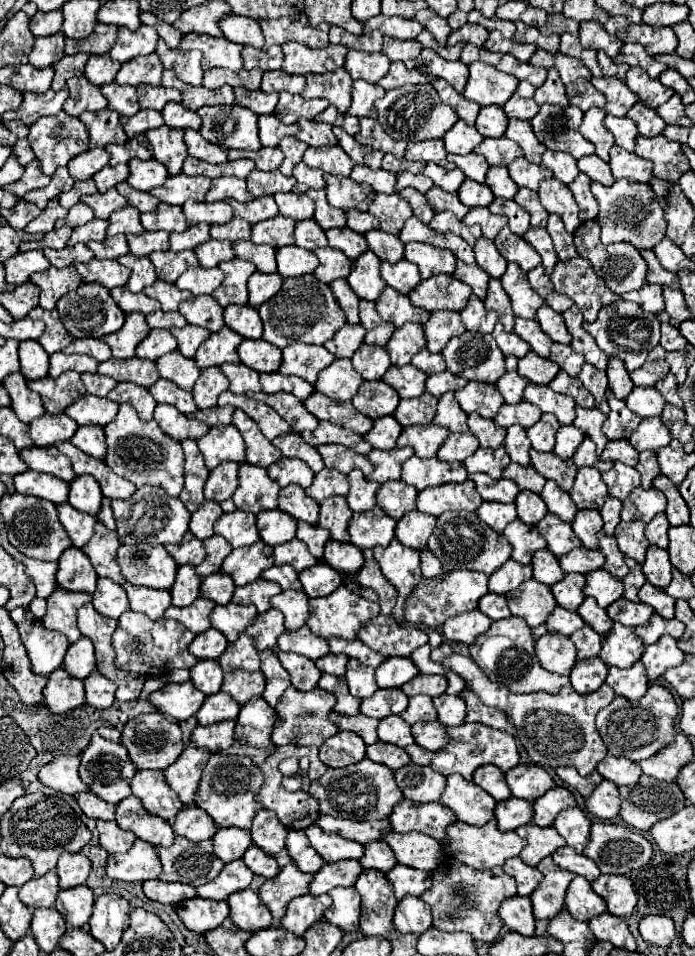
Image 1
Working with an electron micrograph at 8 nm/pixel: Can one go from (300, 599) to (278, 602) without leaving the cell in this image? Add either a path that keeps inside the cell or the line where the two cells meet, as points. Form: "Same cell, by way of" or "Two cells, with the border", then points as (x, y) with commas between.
Same cell, by way of (289, 605)

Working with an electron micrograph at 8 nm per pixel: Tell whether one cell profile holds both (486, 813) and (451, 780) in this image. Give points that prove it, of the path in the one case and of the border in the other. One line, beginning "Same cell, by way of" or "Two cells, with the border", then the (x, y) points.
Same cell, by way of (461, 805)

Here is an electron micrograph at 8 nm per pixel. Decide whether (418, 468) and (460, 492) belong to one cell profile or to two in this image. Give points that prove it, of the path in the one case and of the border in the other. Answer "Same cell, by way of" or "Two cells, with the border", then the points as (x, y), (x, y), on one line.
Two cells, with the border (419, 492), (423, 491), (424, 489), (429, 489), (430, 487), (445, 485), (446, 483), (461, 483), (468, 479)

